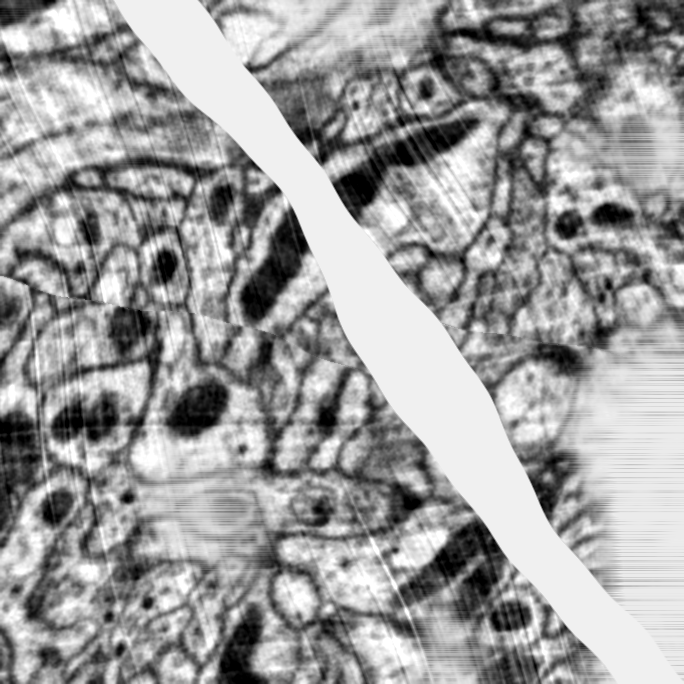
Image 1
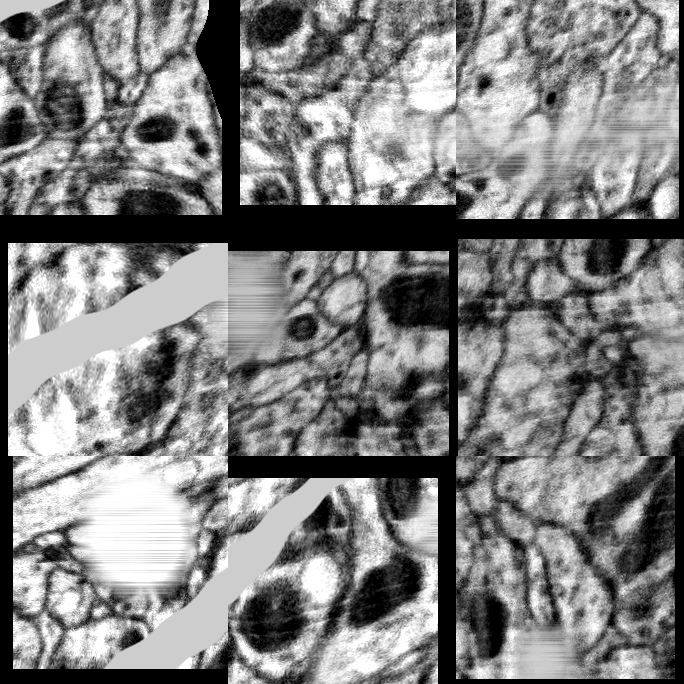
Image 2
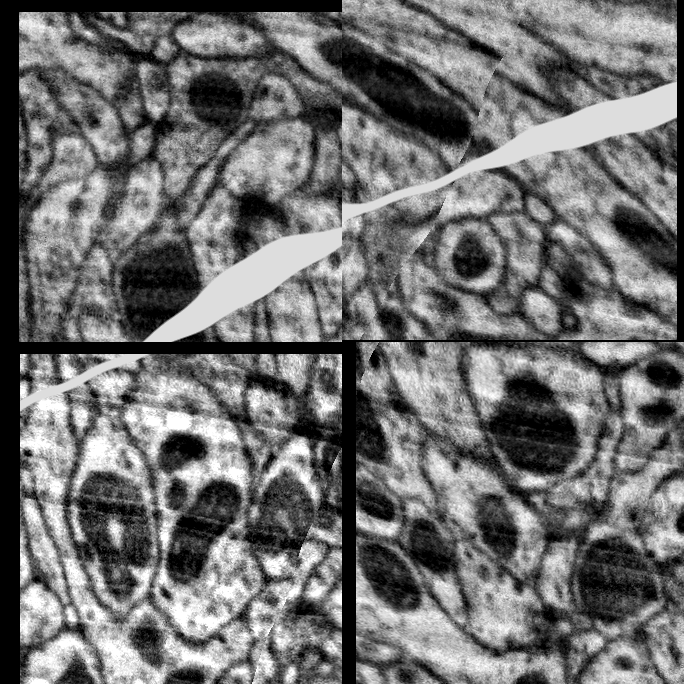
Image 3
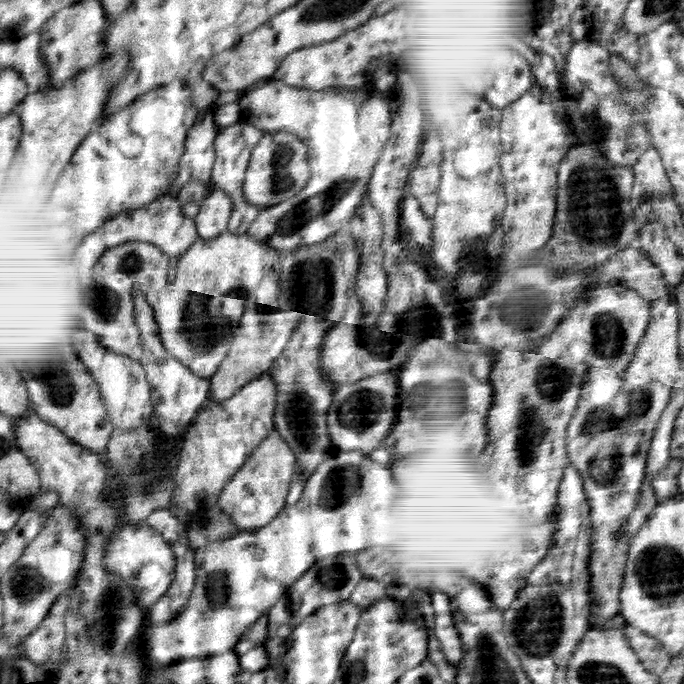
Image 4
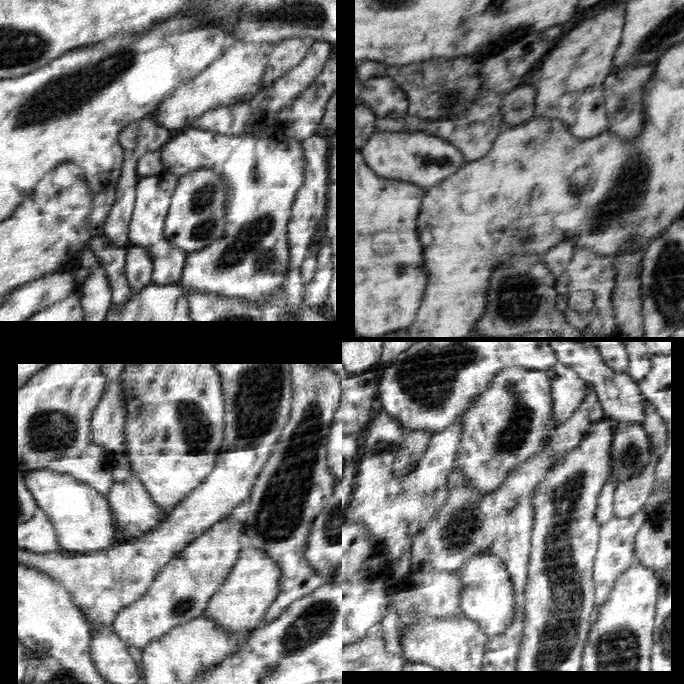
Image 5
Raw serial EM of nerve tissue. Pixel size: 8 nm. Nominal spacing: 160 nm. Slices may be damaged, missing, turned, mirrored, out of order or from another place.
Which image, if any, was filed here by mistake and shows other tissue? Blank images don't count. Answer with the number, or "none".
none

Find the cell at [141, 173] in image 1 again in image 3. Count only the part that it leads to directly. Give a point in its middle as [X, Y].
[450, 312]

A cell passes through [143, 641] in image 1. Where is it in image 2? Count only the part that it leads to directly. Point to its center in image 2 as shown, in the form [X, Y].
[647, 103]

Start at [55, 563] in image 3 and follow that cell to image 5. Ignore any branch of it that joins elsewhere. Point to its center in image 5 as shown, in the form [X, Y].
[629, 498]

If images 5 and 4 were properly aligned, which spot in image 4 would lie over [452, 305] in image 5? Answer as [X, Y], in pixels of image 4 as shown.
[536, 227]

